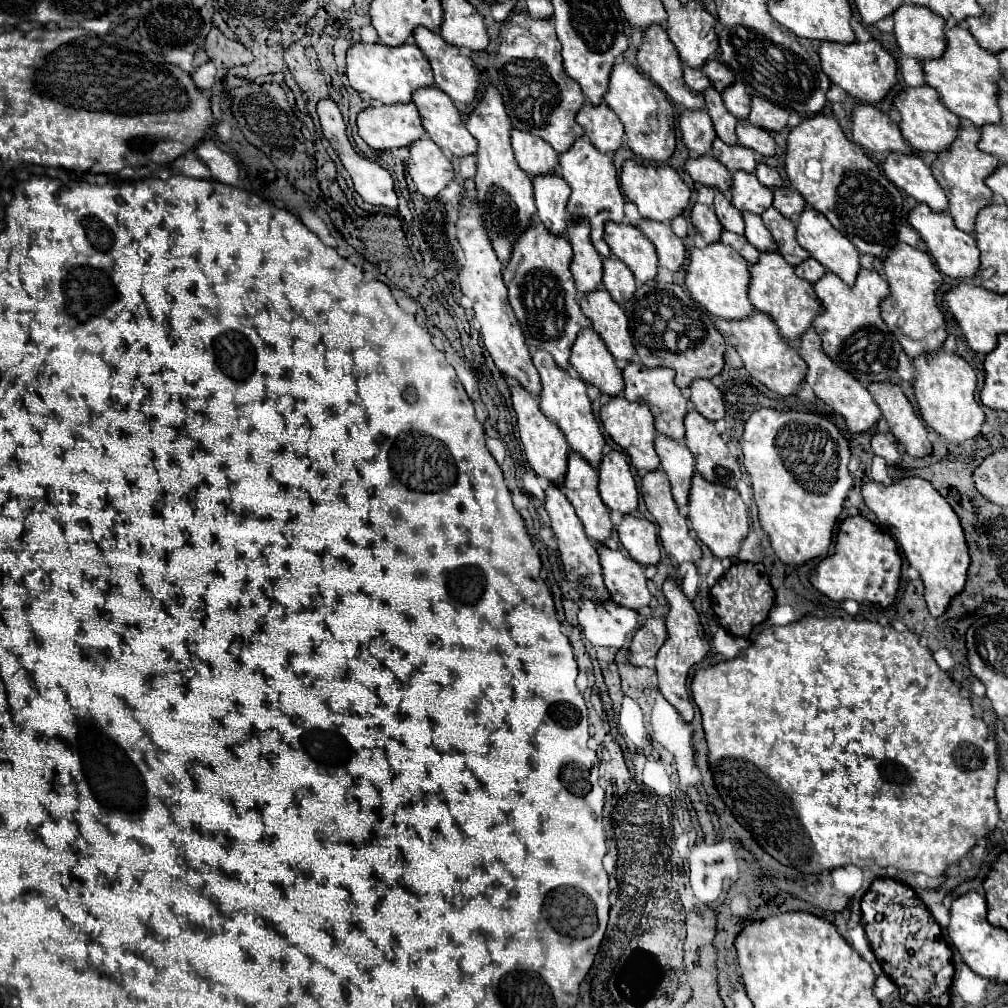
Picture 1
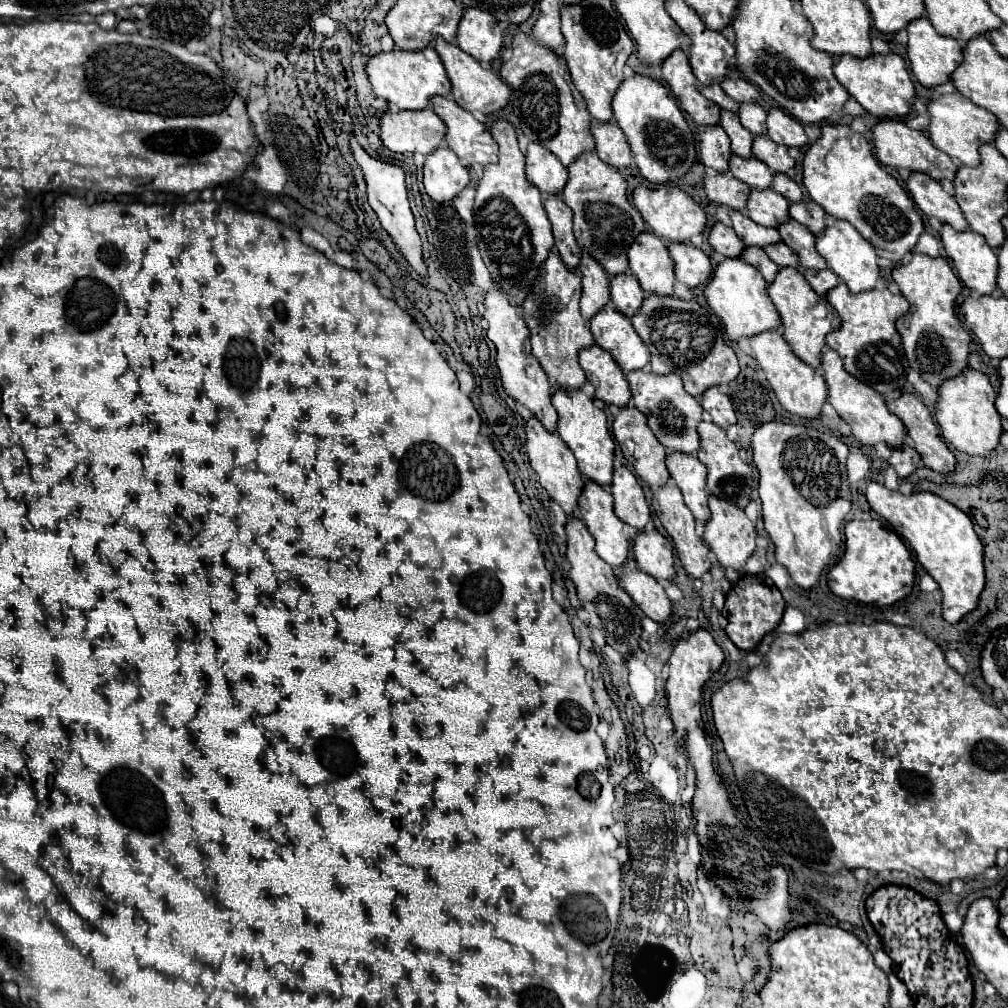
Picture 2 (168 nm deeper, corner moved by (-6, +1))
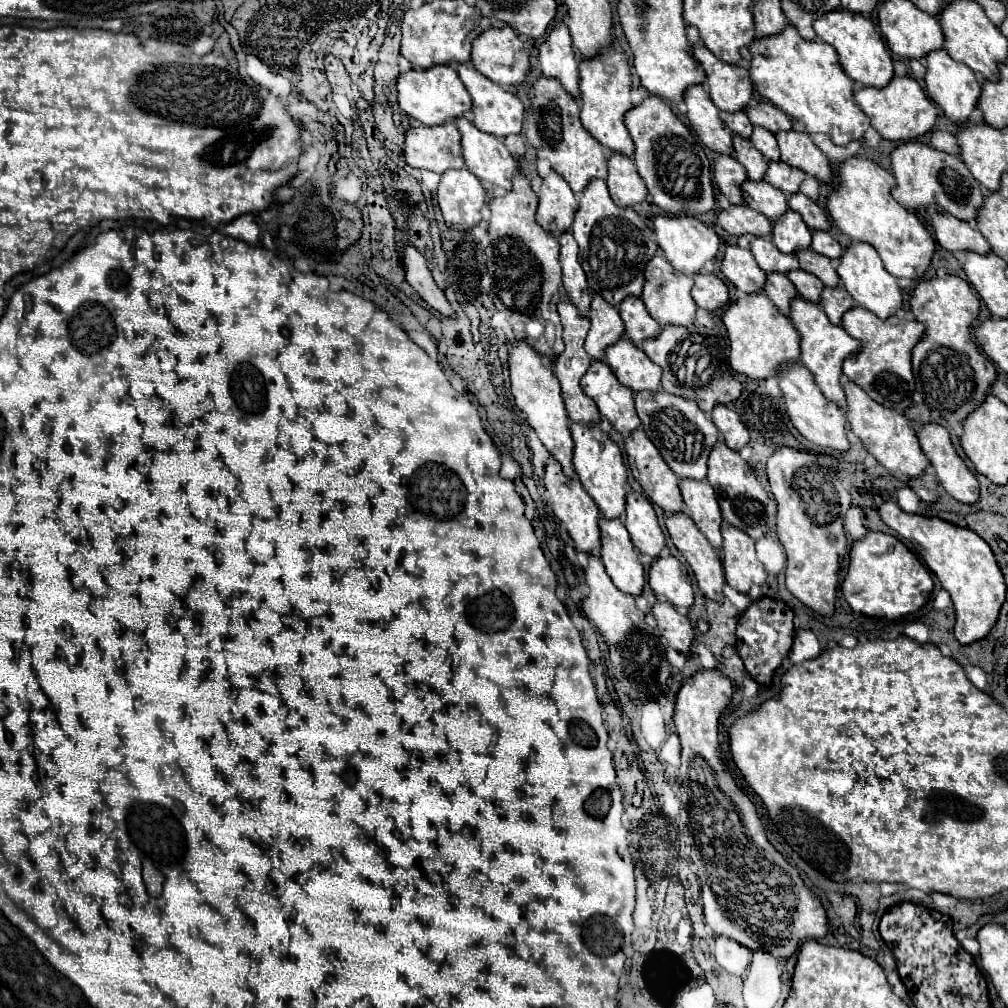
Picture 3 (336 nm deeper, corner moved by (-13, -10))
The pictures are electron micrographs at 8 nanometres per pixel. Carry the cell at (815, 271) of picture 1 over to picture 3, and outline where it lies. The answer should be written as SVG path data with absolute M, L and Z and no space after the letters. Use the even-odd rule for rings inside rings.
M836 286L836 288L824 288L824 292L822 292L822 304L820 306L826 312L826 316L830 318L830 322L840 326L842 314L846 310L854 308L856 302L850 298L850 294L844 290L844 286Z

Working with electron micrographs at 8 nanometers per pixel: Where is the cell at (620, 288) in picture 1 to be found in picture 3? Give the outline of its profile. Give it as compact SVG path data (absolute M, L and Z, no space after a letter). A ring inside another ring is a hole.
M626 298L620 306L618 312L624 320L624 328L626 328L626 336L640 346L644 340L648 338L656 338L660 334L660 324L656 320L650 318L644 302L640 298Z

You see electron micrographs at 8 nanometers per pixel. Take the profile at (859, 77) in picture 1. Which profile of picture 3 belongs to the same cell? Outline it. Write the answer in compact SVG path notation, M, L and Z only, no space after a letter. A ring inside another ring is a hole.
M894 76L890 86L882 88L882 90L862 88L854 94L854 100L860 106L860 110L870 118L870 122L878 130L878 134L892 142L910 142L918 136L924 136L926 132L932 130L936 116L938 116L934 102L928 100L928 96L920 88L920 84L910 76L904 76L904 78Z

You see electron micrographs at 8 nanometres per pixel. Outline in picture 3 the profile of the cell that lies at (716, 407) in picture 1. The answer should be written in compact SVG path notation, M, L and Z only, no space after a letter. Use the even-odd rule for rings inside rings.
M716 406L714 410L712 410L712 422L716 424L716 428L722 432L722 436L724 436L724 442L726 442L726 446L728 448L732 448L732 450L740 450L742 446L746 446L748 444L748 440L750 440L750 434L748 434L748 430L746 430L746 426L742 424L742 420L740 420L740 416L734 412L734 410L730 410L728 406Z

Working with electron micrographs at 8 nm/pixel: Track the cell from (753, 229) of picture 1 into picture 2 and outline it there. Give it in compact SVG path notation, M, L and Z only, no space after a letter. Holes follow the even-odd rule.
M783 241L781 243L771 243L769 247L765 247L765 253L779 267L797 267L797 255Z

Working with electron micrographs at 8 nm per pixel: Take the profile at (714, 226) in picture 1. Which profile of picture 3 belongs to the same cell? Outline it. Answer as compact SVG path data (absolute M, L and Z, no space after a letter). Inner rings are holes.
M728 246L726 256L722 260L722 274L742 292L756 294L764 290L766 274L756 266L750 250L742 250L738 246Z

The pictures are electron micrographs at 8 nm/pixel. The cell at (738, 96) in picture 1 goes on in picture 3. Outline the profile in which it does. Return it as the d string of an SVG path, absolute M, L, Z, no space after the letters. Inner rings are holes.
M756 126L754 132L752 132L752 136L750 136L750 140L752 140L752 144L764 154L766 160L770 160L770 162L778 162L778 160L780 160L778 142L776 142L776 136L774 136L772 132Z

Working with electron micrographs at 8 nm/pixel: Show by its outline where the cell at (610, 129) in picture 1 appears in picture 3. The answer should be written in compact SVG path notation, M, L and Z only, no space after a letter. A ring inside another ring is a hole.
M612 152L608 156L608 192L616 206L620 208L632 208L636 204L642 204L648 196L648 190L632 162L632 158L626 158L624 154Z

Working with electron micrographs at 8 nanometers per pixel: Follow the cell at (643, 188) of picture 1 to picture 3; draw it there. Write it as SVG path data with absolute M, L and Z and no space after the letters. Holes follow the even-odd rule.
M656 216L654 228L656 228L658 246L664 250L664 256L678 272L684 272L688 276L700 274L704 270L704 264L714 260L718 254L718 248L720 248L718 236L712 232L712 228L708 228L694 216L674 216L674 218L672 216Z

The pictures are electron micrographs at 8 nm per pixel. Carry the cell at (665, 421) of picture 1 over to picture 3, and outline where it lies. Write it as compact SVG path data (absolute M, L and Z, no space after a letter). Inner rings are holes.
M638 392L636 394L636 414L642 420L642 428L660 450L664 462L678 478L704 480L706 478L706 462L712 446L718 442L718 428L714 422L696 406L692 400L684 400L680 396L660 392Z

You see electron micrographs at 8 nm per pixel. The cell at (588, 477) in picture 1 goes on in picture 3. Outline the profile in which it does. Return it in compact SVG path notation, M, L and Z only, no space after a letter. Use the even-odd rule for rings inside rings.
M600 518L602 530L602 562L608 576L618 586L620 592L630 596L640 596L644 588L644 566L638 552L620 520Z

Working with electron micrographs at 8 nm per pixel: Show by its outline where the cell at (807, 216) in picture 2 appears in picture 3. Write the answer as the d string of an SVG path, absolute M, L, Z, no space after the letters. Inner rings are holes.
M822 230L812 232L812 250L816 250L818 254L824 254L830 260L838 260L844 254L842 246L832 238L832 234Z

